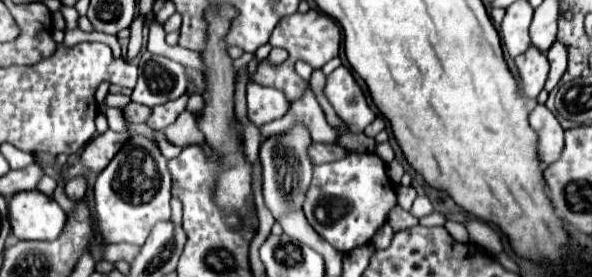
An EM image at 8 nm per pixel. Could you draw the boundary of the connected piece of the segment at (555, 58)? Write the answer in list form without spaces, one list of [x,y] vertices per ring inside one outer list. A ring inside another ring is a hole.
[[[555,41],[555,43],[551,45],[551,49],[547,51],[547,61],[549,61],[551,69],[549,69],[549,77],[547,77],[545,89],[551,91],[551,89],[559,83],[561,75],[563,75],[565,69],[567,69],[567,49],[565,49],[565,45],[559,43],[559,41]]]

